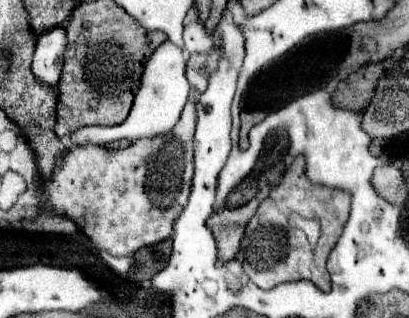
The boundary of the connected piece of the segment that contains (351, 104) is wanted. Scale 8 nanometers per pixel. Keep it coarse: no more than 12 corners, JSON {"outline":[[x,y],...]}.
{"outline":[[384,62],[352,72],[334,92],[342,108],[364,110]]}

